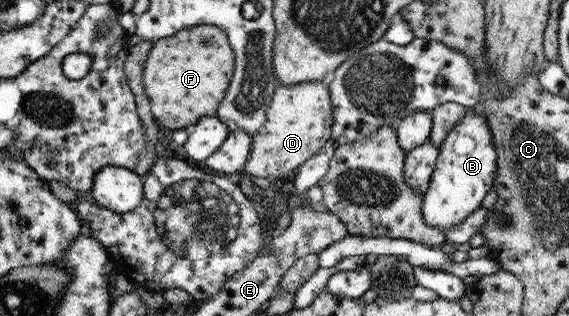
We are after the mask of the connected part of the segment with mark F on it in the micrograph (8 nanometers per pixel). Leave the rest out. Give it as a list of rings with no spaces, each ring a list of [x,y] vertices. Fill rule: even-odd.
[[[195,25],[181,29],[177,35],[169,39],[159,39],[148,54],[142,70],[143,90],[148,96],[152,114],[161,125],[172,130],[190,129],[204,115],[216,115],[220,102],[231,83],[235,65],[235,55],[229,46],[225,31],[211,25]]]

